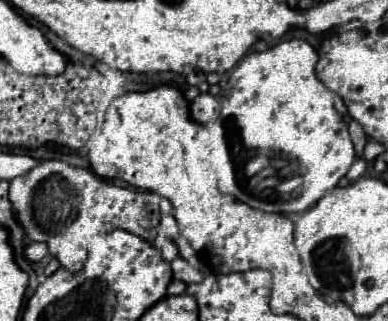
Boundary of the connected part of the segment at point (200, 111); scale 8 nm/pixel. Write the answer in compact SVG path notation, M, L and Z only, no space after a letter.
M200 93L194 101L190 101L190 113L196 123L208 123L218 111L218 101L210 93Z

